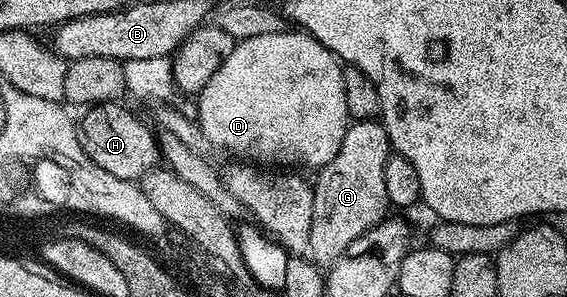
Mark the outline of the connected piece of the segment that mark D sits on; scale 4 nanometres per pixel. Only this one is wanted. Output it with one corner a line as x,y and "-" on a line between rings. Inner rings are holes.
288,29
281,33
265,33
265,37
240,39
236,42
233,53
229,53
229,57
225,57
225,61
217,69
217,73
213,73
213,77
209,77
209,81
198,93
199,115
197,114
197,122
199,128
205,133
205,137
209,137
212,148
218,149
220,147
221,150
236,155
239,158
236,160
250,161
255,165
270,165
275,169
303,169
299,167
322,169
329,161
333,161
333,157
337,157
337,149
341,149
341,141
349,126
349,116
345,105
343,68
344,64
336,55
329,49
325,49
325,45
318,43
312,35
302,29

